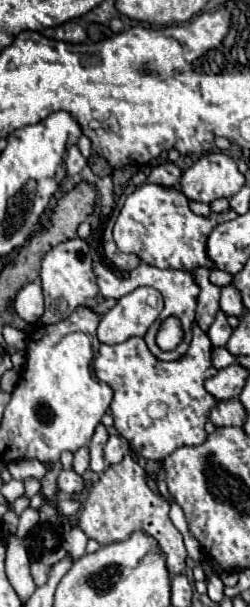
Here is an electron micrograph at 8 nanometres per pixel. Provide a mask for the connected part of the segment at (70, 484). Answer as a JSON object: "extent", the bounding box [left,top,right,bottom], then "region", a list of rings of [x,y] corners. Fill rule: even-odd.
{"extent":[57,471,85,495],"region":[[[61,471],[57,485],[59,485],[59,491],[65,491],[69,495],[77,495],[83,491],[85,479],[81,475],[77,475],[75,471]]]}

